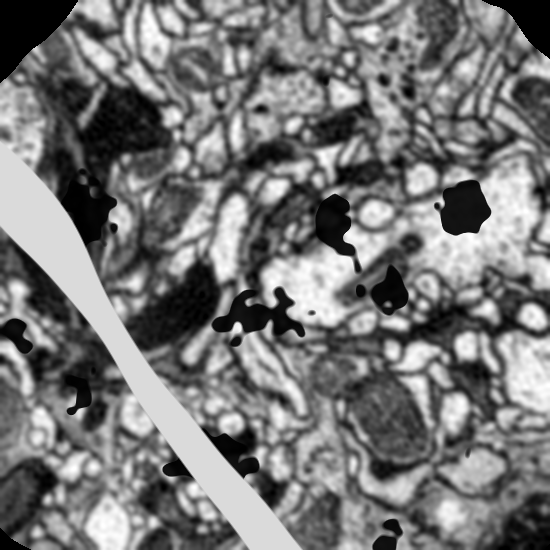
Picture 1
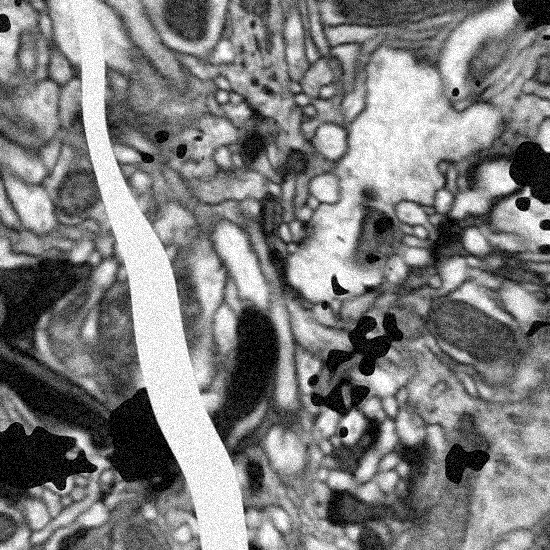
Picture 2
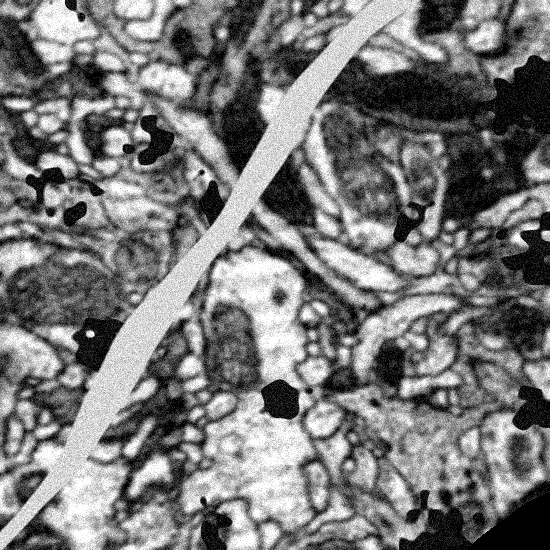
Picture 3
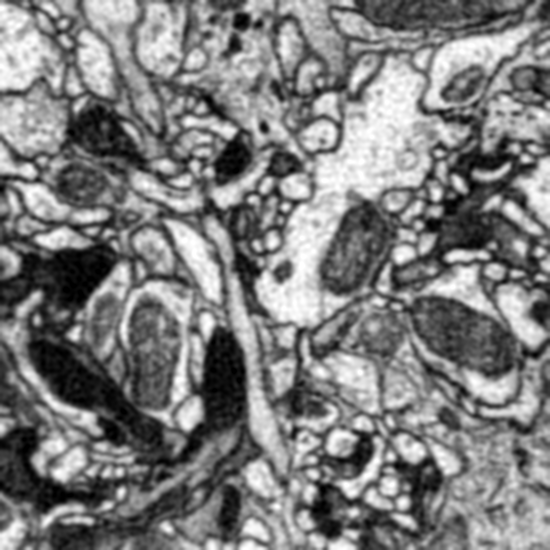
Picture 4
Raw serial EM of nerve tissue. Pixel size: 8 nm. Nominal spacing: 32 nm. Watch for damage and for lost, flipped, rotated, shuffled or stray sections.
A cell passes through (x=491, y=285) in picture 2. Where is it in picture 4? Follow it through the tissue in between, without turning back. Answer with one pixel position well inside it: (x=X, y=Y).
(x=497, y=272)

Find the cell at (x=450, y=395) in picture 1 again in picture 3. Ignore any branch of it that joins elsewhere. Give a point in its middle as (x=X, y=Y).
(x=14, y=353)

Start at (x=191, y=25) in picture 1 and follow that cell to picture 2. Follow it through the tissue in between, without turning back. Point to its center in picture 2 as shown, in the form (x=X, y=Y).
(x=49, y=156)

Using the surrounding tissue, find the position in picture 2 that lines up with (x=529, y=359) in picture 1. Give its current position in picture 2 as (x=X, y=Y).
(x=527, y=219)

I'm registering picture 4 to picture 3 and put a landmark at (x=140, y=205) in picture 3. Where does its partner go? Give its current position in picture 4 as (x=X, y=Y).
(x=350, y=376)

